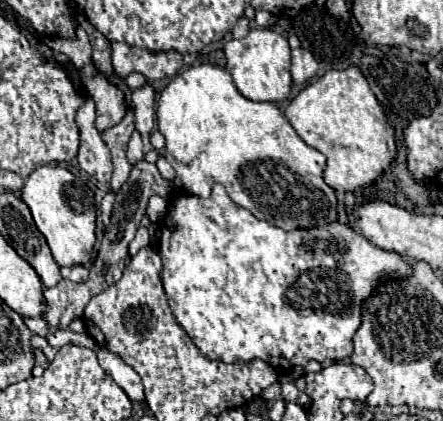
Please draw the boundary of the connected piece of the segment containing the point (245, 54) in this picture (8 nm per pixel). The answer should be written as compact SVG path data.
M255 28L251 30L245 38L233 38L225 44L225 58L227 58L227 70L233 76L233 82L237 90L257 102L277 102L289 96L291 92L291 74L289 74L289 64L291 64L291 50L287 40L273 32L271 28Z

